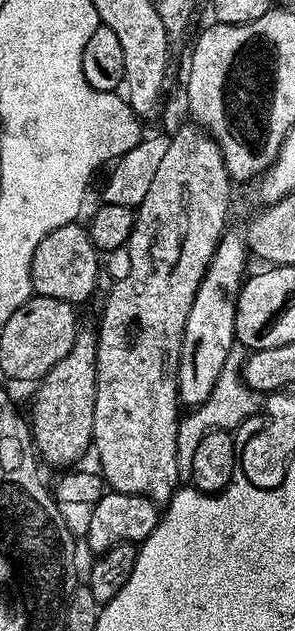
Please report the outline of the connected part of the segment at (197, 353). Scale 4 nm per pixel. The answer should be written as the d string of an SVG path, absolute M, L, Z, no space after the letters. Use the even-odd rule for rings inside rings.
M230 230L220 237L186 320L178 374L180 401L185 407L199 407L209 397L225 362L231 357L230 350L236 340L236 299L246 278L246 258L247 243L241 235Z

